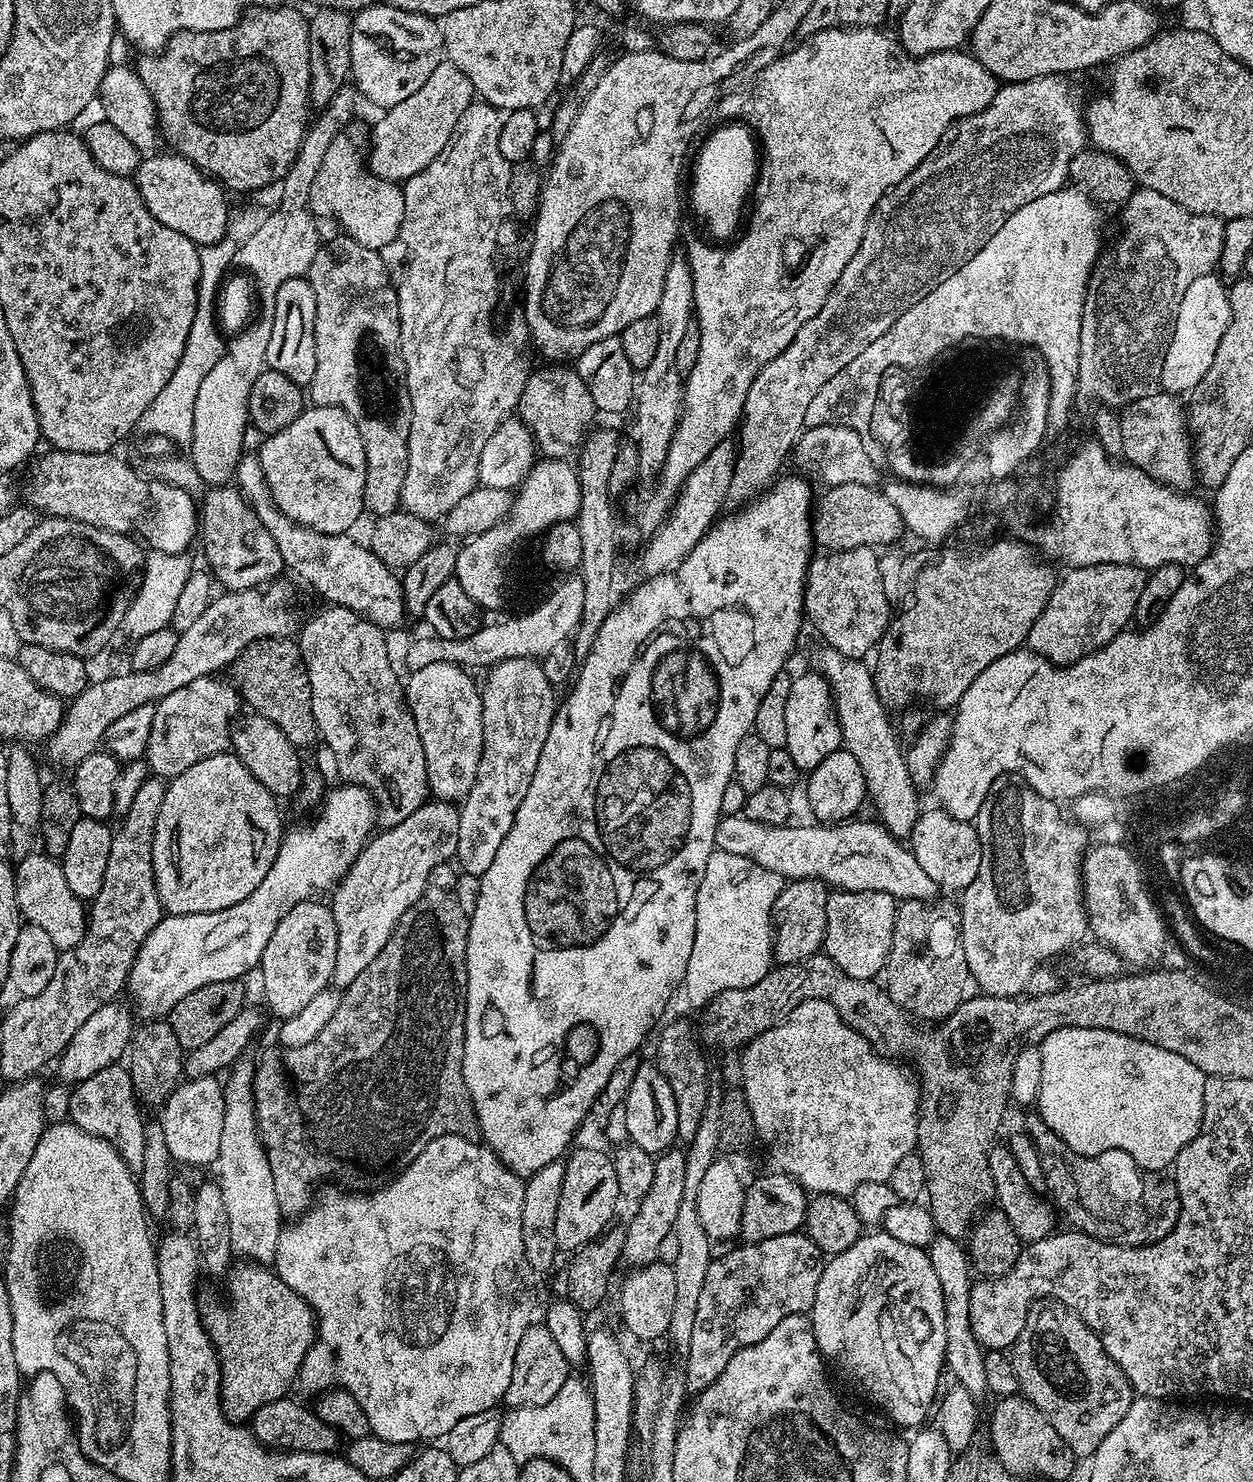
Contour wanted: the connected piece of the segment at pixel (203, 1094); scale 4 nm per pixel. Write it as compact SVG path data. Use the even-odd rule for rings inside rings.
M215 1075L185 1079L158 1112L162 1134L166 1134L166 1146L177 1165L215 1165L218 1158L218 1141L222 1139L222 1118L224 1117L224 1086Z

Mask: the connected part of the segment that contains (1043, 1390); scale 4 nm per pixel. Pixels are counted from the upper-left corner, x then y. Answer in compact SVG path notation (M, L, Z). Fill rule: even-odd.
M1048 1306L1037 1307L1034 1314L1029 1315L1022 1334L1018 1334L1018 1338L1012 1343L1010 1359L1014 1374L1020 1383L1020 1392L1027 1396L1031 1404L1038 1406L1042 1414L1046 1414L1046 1422L1050 1422L1050 1426L1058 1430L1058 1438L1062 1438L1062 1442L1070 1446L1077 1458L1090 1458L1098 1450L1098 1446L1102 1446L1102 1438L1106 1438L1106 1434L1110 1434L1110 1430L1118 1426L1122 1414L1130 1410L1134 1399L1132 1383L1126 1378L1126 1374L1122 1374L1114 1358L1106 1354L1098 1334L1090 1330L1090 1326L1086 1326L1086 1322L1078 1318L1078 1314L1059 1306L1044 1307Z

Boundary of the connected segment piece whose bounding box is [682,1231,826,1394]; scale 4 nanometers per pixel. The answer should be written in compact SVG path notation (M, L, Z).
M803 1231L739 1246L709 1262L695 1311L689 1354L682 1363L692 1394L706 1391L738 1350L762 1342L782 1318L811 1313L814 1294L818 1294L818 1278L822 1278L826 1257Z

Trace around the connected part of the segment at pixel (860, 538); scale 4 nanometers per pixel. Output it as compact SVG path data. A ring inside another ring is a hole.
M846 482L842 486L825 487L823 491L814 504L812 535L825 553L892 544L905 531L904 520L879 487Z

